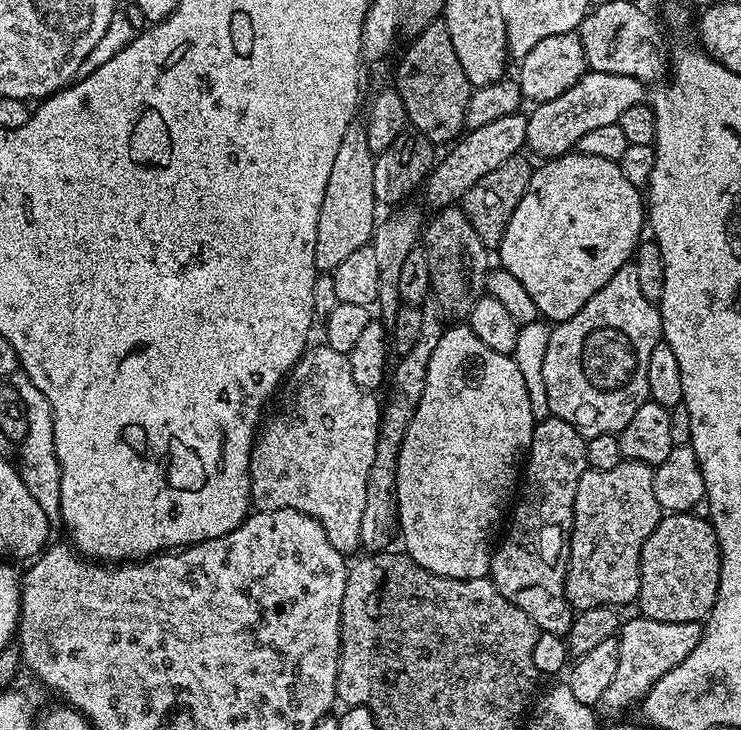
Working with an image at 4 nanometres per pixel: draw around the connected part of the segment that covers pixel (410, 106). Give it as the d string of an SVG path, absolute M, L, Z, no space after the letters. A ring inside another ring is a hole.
M443 19L427 24L417 36L411 37L408 49L396 68L394 87L406 106L408 124L422 133L433 146L448 146L465 131L464 115L470 102L473 87L454 54L454 42L450 42L450 30Z

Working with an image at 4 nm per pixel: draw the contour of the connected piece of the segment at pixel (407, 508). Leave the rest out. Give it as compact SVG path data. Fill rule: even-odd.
M466 326L445 327L442 338L438 338L438 346L434 346L434 354L430 354L430 366L426 374L426 390L422 390L422 398L414 410L414 418L408 423L408 429L400 447L400 454L396 457L396 487L394 491L398 532L401 537L404 535L403 551L408 553L414 563L439 576L458 578L459 580L485 578L491 573L494 541L497 539L498 533L509 515L510 505L517 495L518 481L522 476L522 465L525 463L528 449L532 446L532 431L536 429L537 423L538 421L530 410L530 394L526 394L526 382L522 378L522 370L518 370L516 361L511 356L497 354L494 350L490 350L490 346L478 342L476 335Z

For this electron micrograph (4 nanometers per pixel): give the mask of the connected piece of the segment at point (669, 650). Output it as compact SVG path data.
M625 619L618 632L618 671L599 702L599 707L608 712L624 712L631 704L632 707L639 705L654 682L658 682L662 674L674 670L674 666L678 666L678 662L682 662L682 658L686 658L686 654L690 654L690 650L694 650L694 646L698 646L700 641L702 628L697 622L635 619Z

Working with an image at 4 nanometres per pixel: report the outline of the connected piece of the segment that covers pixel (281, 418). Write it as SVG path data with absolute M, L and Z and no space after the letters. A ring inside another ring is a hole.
M320 342L320 345L309 347L301 356L300 361L292 367L278 395L275 397L276 405L267 413L266 419L261 423L257 433L256 440L252 444L252 453L250 454L250 504L257 512L269 512L270 510L298 510L306 513L310 518L314 518L326 532L326 538L330 538L330 546L334 550L351 554L360 548L360 530L362 528L362 510L366 510L366 490L368 489L368 478L370 466L374 464L374 454L376 453L376 442L380 433L380 410L381 401L376 392L368 392L350 375L350 362L345 353L328 347L327 343Z

